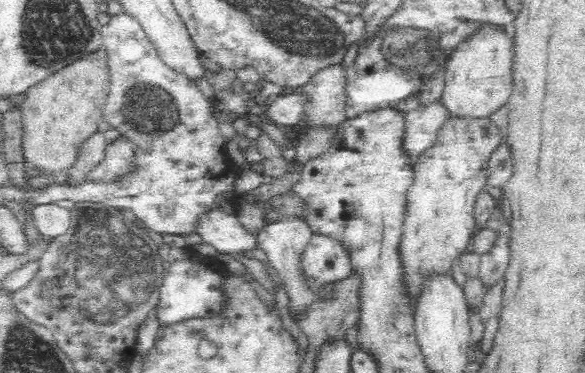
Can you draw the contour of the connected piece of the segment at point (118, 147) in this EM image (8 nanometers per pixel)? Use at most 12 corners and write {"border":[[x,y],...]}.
{"border":[[122,138],[107,145],[91,169],[90,182],[105,183],[132,165],[132,146]]}

